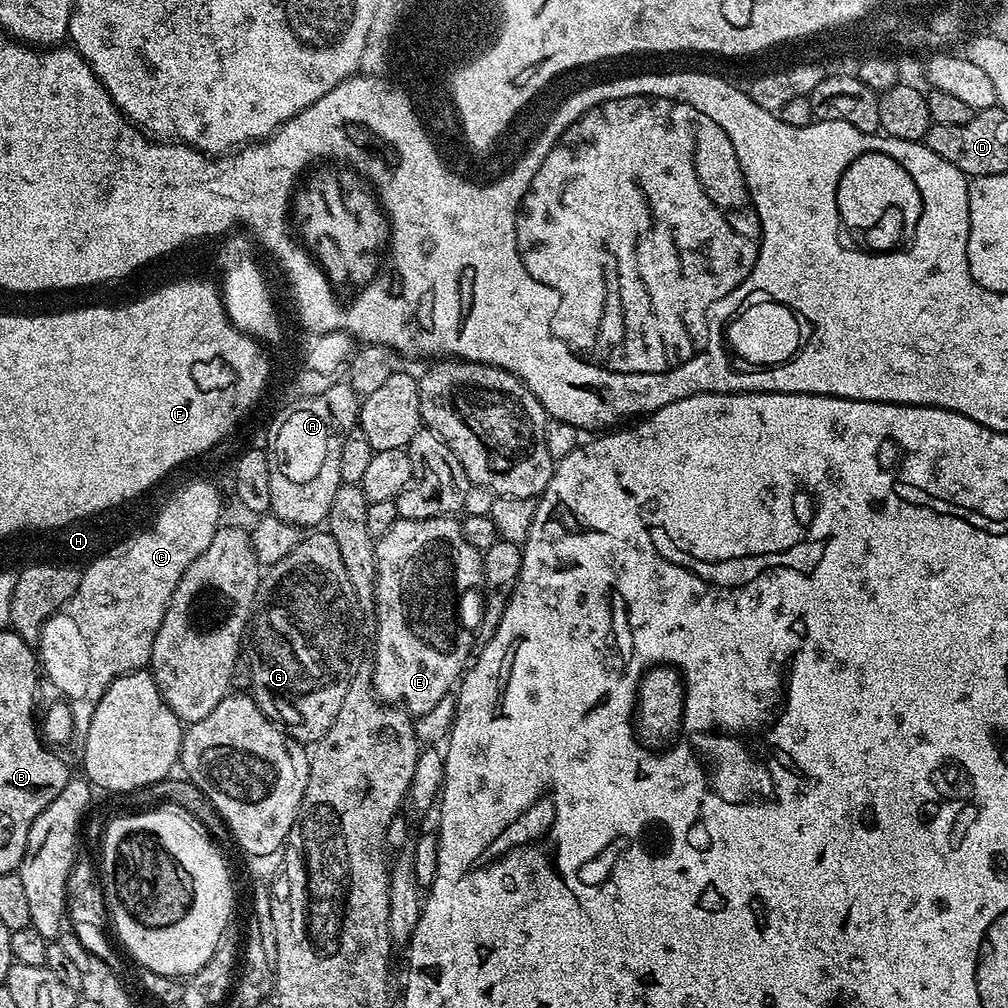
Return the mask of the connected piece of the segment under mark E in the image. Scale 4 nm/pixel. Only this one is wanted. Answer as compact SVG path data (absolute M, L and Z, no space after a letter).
M455 515L425 520L401 520L376 541L376 649L372 652L372 686L385 704L399 706L413 717L426 714L459 685L474 652L474 636L460 625L456 603L467 588L481 583L484 561L481 552L462 534Z

